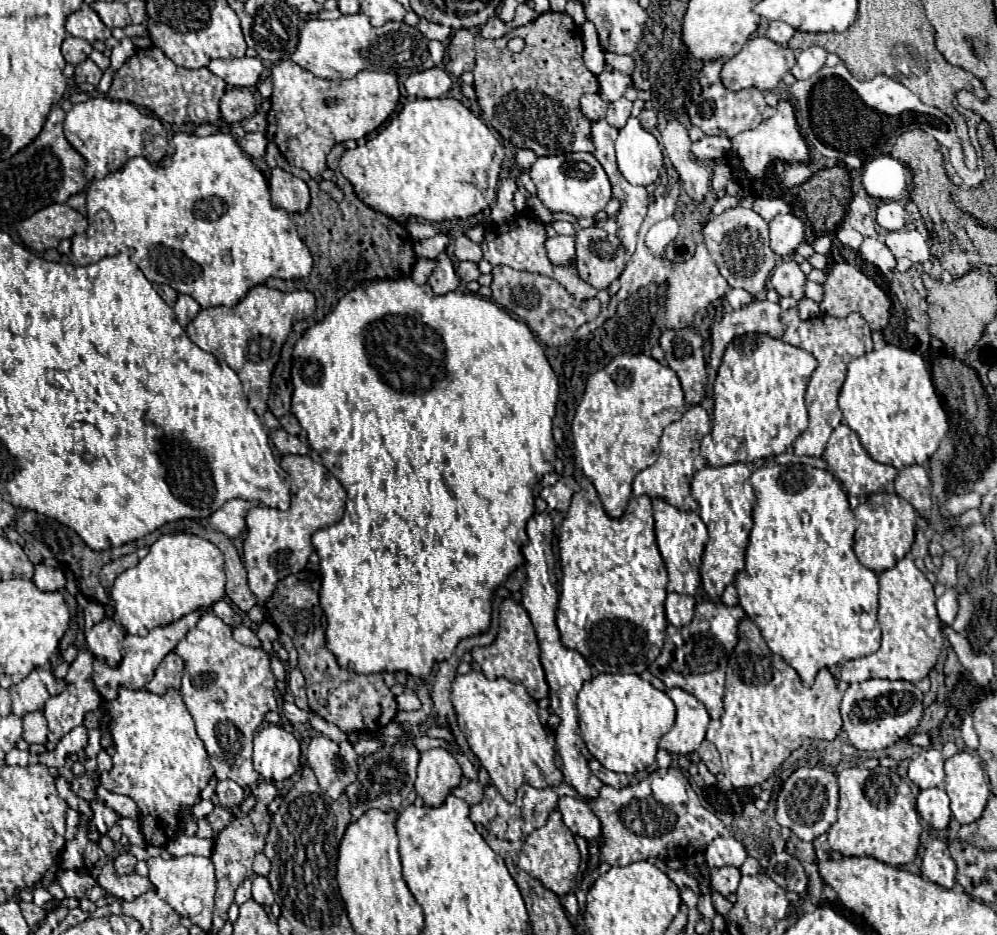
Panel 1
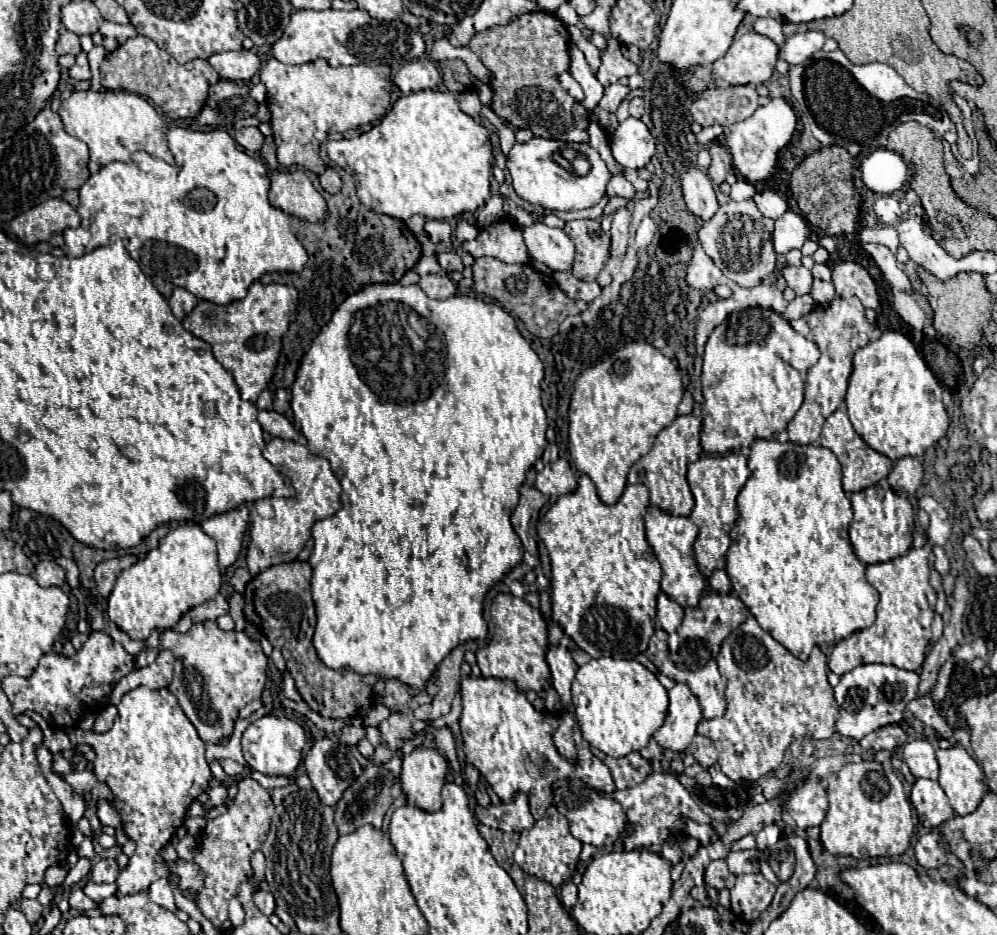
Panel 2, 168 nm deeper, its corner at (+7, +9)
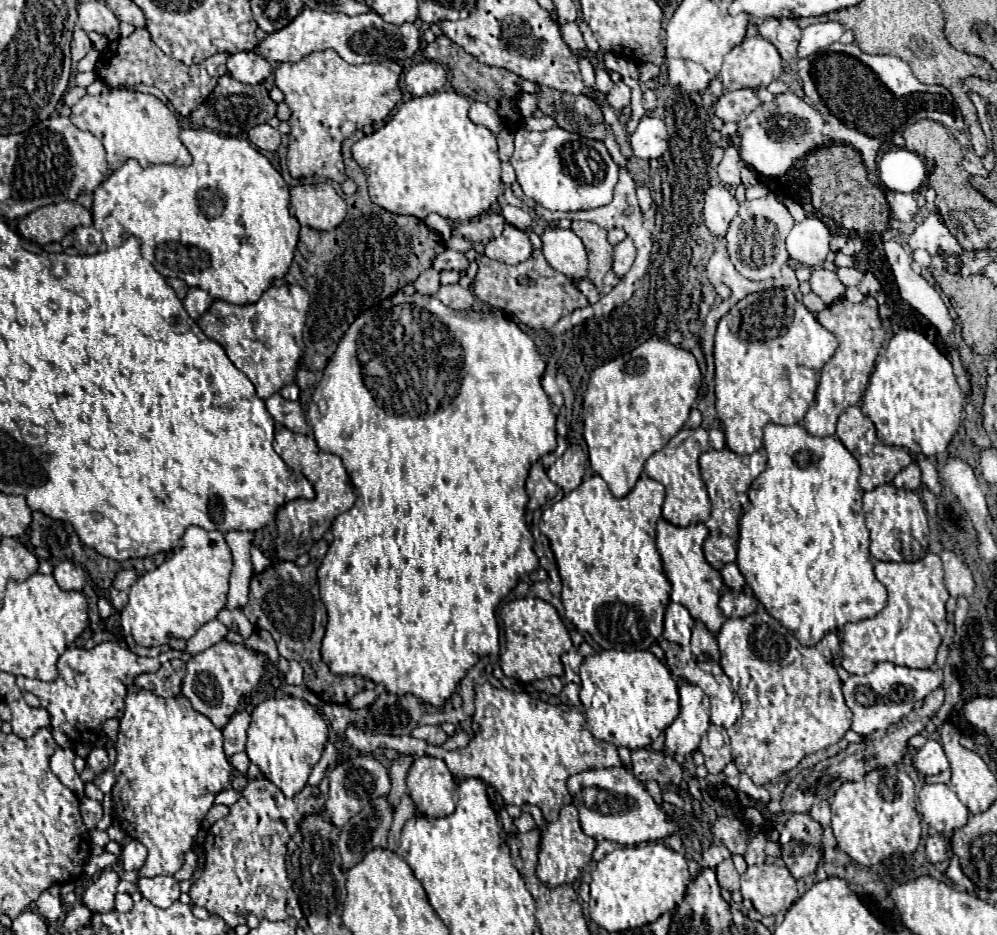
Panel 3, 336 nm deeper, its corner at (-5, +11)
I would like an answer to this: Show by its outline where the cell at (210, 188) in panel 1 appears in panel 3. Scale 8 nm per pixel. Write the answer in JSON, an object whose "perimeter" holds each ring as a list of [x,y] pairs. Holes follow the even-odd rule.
{"perimeter":[[[190,128],[190,130],[182,130],[180,134],[182,144],[190,150],[192,154],[192,164],[190,166],[170,166],[170,164],[150,164],[148,168],[142,168],[136,160],[128,160],[124,166],[120,166],[118,170],[114,170],[108,180],[104,180],[96,192],[93,193],[92,217],[93,223],[88,227],[77,227],[74,229],[74,246],[80,249],[76,255],[90,255],[98,252],[105,252],[110,248],[117,248],[128,238],[128,236],[136,236],[142,242],[142,256],[146,260],[152,262],[152,266],[166,278],[180,278],[184,280],[188,286],[196,286],[206,290],[212,298],[216,300],[224,300],[230,304],[256,304],[260,300],[260,296],[272,286],[272,282],[276,278],[284,278],[292,258],[294,258],[294,250],[296,250],[296,242],[298,242],[298,232],[300,232],[300,224],[298,220],[288,212],[290,206],[290,188],[284,182],[284,178],[276,172],[276,168],[270,164],[270,160],[260,154],[256,150],[256,146],[252,146],[248,140],[240,140],[240,138],[232,138],[232,136],[222,136],[216,134],[212,130],[204,130],[204,128]]]}

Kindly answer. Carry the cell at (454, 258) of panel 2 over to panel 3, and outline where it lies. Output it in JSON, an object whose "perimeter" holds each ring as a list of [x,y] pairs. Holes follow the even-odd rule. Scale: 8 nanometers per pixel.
{"perimeter":[[[446,248],[442,254],[438,254],[434,258],[434,270],[456,270],[456,272],[464,272],[468,268],[468,260],[462,252],[456,252],[456,250],[450,250]]]}

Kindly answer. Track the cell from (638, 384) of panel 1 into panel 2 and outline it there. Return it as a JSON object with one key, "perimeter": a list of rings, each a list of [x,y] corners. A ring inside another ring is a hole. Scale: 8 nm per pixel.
{"perimeter":[[[630,342],[578,376],[568,412],[568,448],[576,468],[590,476],[604,504],[618,502],[630,466],[648,454],[656,434],[676,418],[682,394],[676,364],[648,342]]]}

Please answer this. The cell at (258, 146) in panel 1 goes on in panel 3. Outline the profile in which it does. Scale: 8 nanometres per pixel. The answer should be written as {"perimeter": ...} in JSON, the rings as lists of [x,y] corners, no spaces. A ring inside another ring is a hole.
{"perimeter":[[[260,124],[252,128],[248,132],[248,138],[252,144],[256,144],[262,150],[276,150],[280,146],[280,132],[270,124]]]}

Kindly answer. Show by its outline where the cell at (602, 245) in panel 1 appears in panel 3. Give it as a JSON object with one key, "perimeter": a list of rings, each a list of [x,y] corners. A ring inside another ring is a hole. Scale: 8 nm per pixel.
{"perimeter":[[[572,222],[572,232],[586,246],[588,280],[602,290],[602,278],[612,268],[612,246],[606,240],[606,230],[592,222]]]}

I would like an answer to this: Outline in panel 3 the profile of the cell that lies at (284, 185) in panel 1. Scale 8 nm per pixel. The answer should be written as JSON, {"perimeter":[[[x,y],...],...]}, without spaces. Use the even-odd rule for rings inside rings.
{"perimeter":[[[328,184],[296,186],[290,190],[290,212],[302,226],[334,230],[346,216],[346,204]]]}

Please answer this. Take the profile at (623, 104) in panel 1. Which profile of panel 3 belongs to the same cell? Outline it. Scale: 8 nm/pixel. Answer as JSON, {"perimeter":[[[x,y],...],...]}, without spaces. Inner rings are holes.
{"perimeter":[[[618,80],[618,82],[614,84],[614,88],[608,92],[606,100],[608,100],[608,104],[610,104],[616,112],[622,112],[624,108],[630,106],[630,88],[628,88],[622,80]]]}

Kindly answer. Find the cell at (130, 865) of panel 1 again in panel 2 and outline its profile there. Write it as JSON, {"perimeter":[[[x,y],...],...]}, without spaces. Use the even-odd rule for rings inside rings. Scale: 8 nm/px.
{"perimeter":[[[100,858],[94,866],[92,866],[92,874],[90,880],[92,882],[114,882],[118,876],[118,864],[114,858]]]}

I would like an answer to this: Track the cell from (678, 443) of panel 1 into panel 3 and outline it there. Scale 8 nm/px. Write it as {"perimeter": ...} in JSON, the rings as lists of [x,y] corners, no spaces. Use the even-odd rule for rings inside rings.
{"perimeter":[[[698,426],[692,430],[680,430],[668,444],[666,448],[654,452],[644,466],[644,474],[658,480],[666,488],[666,500],[662,506],[662,518],[674,526],[690,526],[690,524],[700,524],[710,518],[710,500],[706,492],[706,484],[700,478],[700,468],[698,468],[698,456],[702,452],[710,450],[710,440],[708,432]]]}

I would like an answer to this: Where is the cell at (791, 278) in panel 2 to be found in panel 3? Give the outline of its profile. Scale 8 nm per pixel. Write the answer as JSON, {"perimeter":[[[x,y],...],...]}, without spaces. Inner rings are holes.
{"perimeter":[[[814,268],[810,284],[812,284],[812,292],[818,294],[826,304],[840,302],[846,292],[846,286],[840,282],[836,272],[826,268]]]}

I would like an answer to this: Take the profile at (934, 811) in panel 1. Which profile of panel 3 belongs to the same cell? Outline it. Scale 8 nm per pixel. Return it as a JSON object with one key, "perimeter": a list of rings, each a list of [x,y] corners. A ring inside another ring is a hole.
{"perimeter":[[[926,784],[918,798],[922,820],[940,834],[950,836],[956,828],[962,828],[968,822],[970,810],[946,784]]]}

